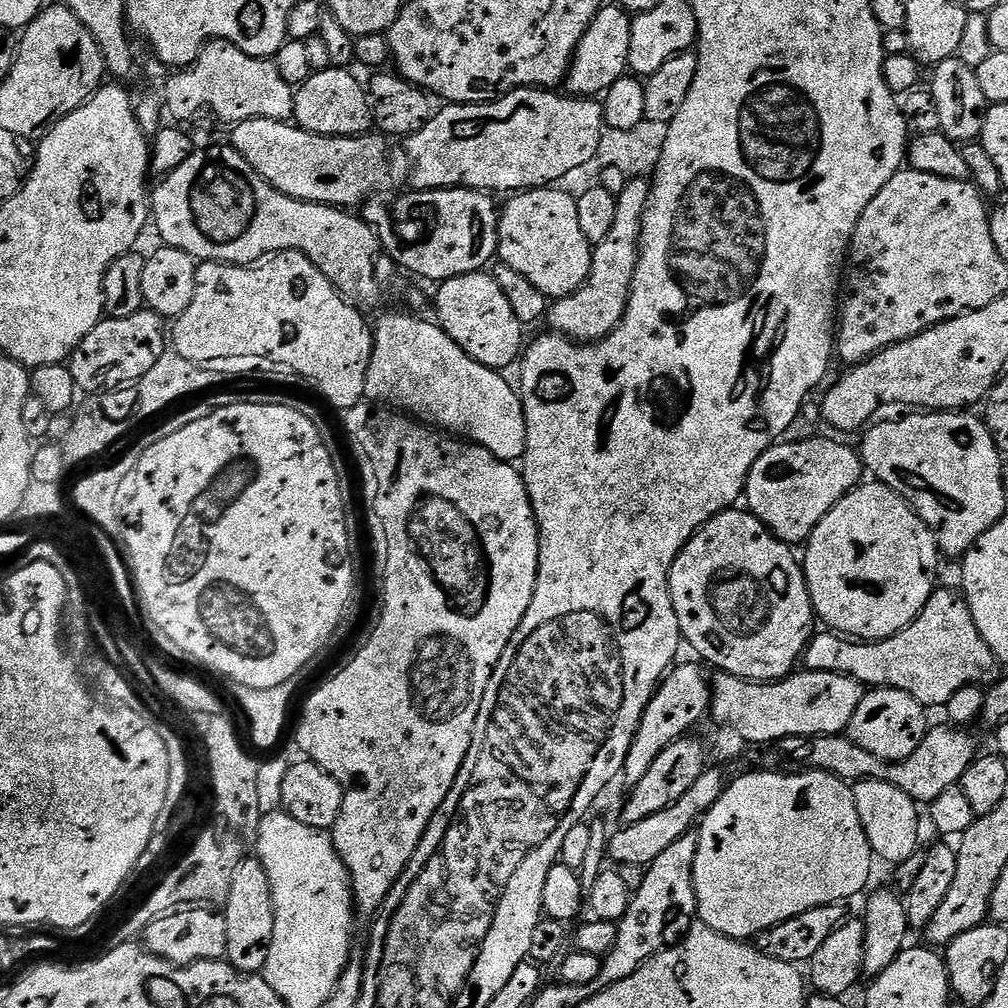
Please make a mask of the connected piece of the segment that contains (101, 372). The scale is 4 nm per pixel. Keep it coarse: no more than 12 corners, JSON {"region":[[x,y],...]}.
{"region":[[151,310],[105,318],[67,361],[84,394],[141,380],[166,351]]}

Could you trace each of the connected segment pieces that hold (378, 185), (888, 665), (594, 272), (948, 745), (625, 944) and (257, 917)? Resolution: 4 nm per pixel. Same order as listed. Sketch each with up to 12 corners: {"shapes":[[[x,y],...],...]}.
{"shapes":[[[254,118],[230,143],[274,190],[352,210],[388,184],[380,134]],[[959,591],[885,640],[813,635],[809,672],[928,710],[991,686],[996,655]],[[629,179],[586,282],[549,307],[553,333],[604,339],[620,325],[650,184]],[[929,727],[891,761],[852,737],[788,736],[780,756],[845,782],[885,780],[917,805],[957,787],[971,731]],[[699,831],[647,865],[596,984],[630,978],[697,923]],[[236,867],[222,904],[226,959],[263,973],[274,938],[270,878]]]}

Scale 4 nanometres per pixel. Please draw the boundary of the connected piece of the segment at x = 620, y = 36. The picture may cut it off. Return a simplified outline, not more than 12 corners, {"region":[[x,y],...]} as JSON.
{"region":[[605,3],[566,77],[599,97],[629,71],[633,17]]}

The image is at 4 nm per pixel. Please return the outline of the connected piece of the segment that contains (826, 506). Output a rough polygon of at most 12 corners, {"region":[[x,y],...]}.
{"region":[[836,440],[777,442],[746,508],[803,545],[866,469]]}

